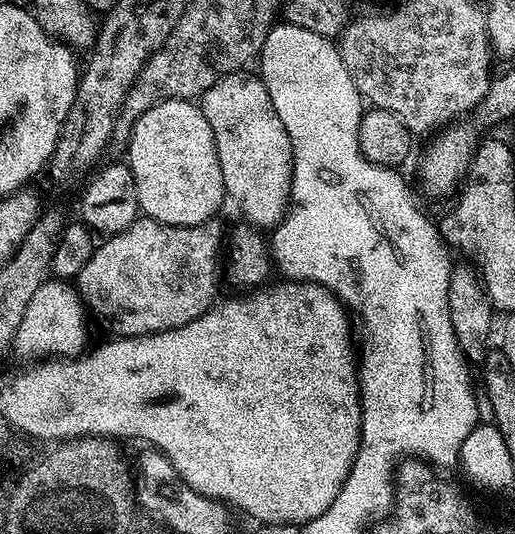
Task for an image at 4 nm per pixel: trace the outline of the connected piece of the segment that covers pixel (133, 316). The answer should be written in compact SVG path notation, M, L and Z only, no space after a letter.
M138 217L127 229L100 242L77 275L75 290L92 314L94 311L105 318L114 336L179 329L214 306L218 298L217 258L223 255L221 227L217 221L172 227Z

